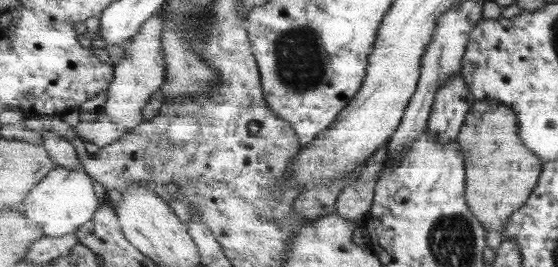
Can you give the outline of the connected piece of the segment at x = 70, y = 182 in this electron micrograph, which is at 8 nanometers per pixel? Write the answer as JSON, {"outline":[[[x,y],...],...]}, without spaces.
{"outline":[[[55,167],[37,187],[28,194],[21,211],[39,225],[43,236],[61,238],[65,234],[75,234],[96,216],[97,209],[103,204],[95,194],[95,179],[83,169]]]}

